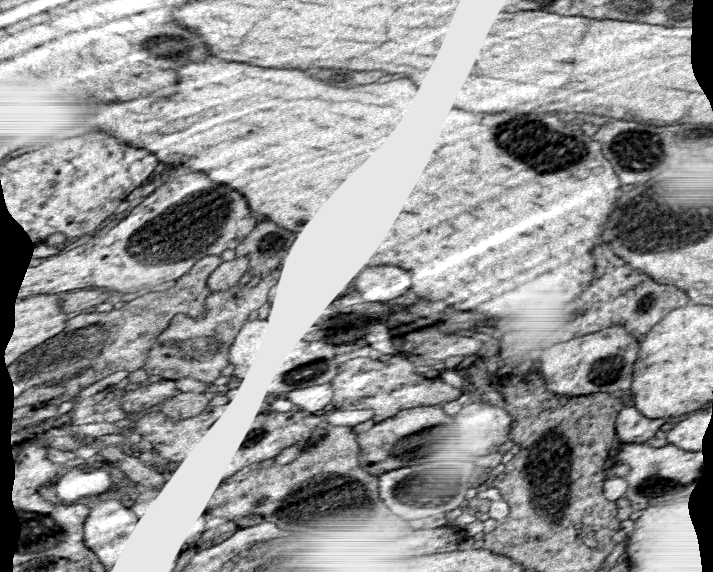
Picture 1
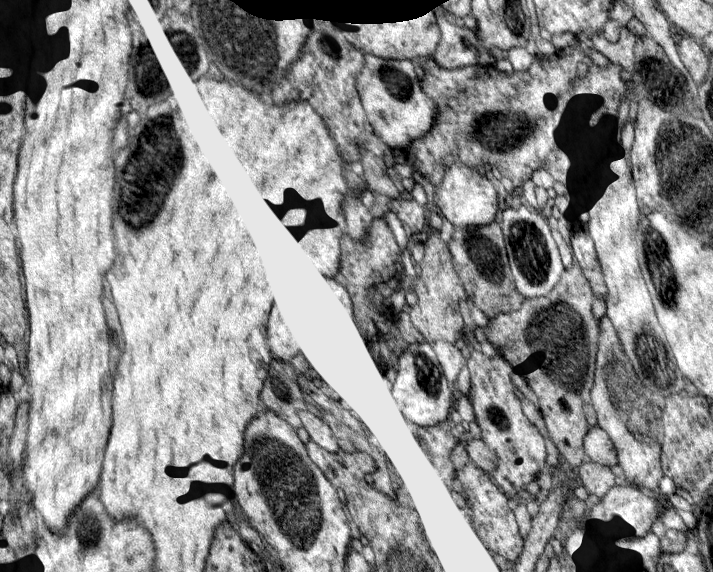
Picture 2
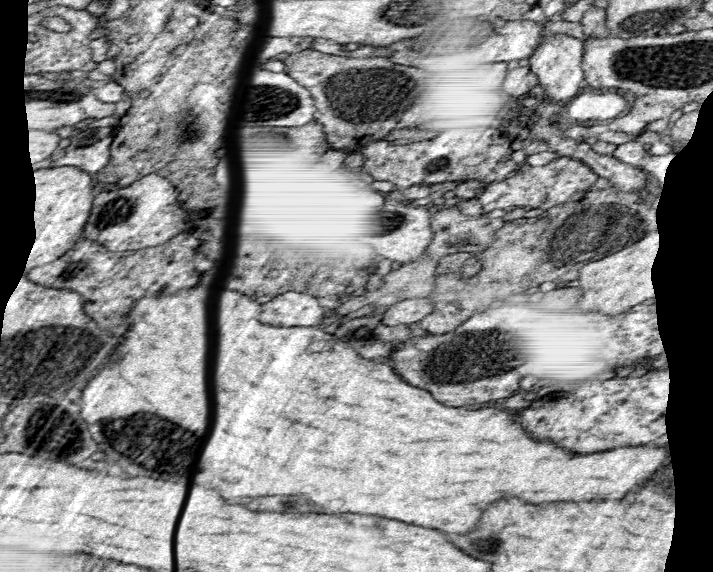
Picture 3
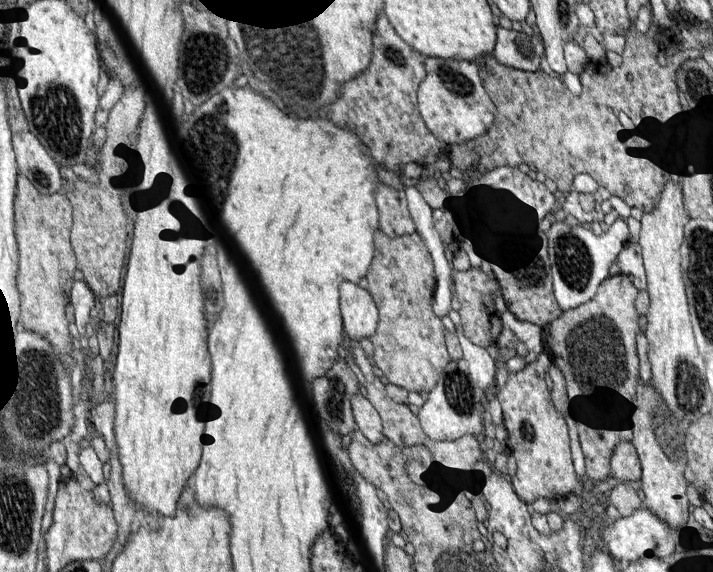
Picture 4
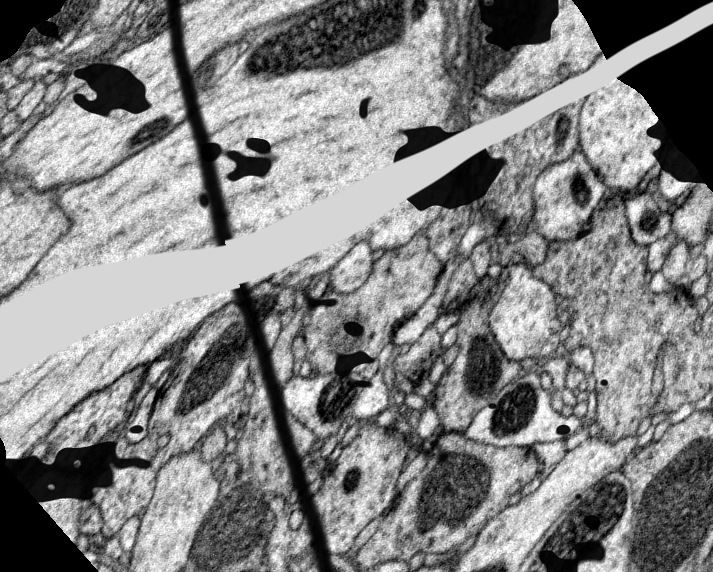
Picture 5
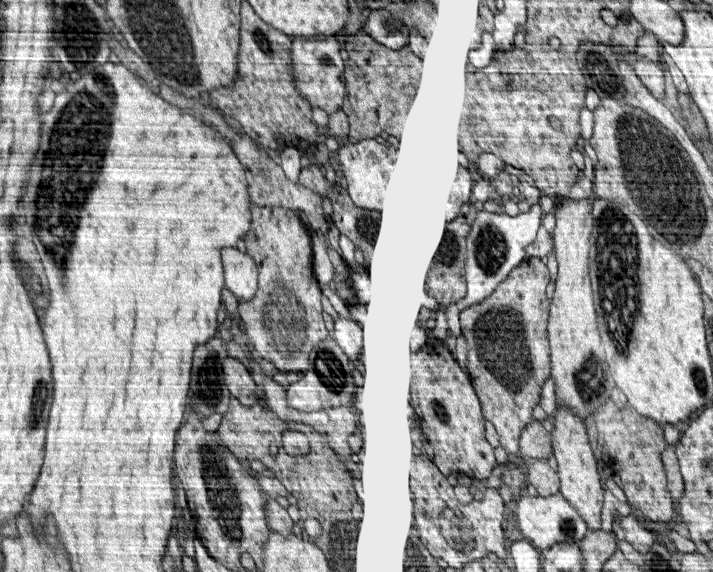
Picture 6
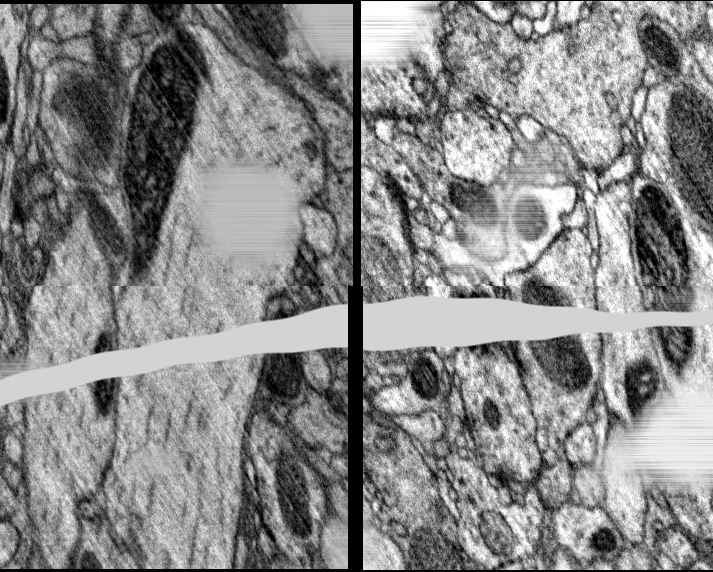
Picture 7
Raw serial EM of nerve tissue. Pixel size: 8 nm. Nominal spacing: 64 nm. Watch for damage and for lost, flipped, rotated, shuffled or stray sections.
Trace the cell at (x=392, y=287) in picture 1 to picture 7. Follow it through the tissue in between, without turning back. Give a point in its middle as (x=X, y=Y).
(x=319, y=227)

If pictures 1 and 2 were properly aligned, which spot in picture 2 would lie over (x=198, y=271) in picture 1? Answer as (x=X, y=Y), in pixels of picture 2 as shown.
(x=330, y=464)

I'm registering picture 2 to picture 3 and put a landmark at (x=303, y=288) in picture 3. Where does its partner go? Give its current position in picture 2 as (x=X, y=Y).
(x=354, y=308)

